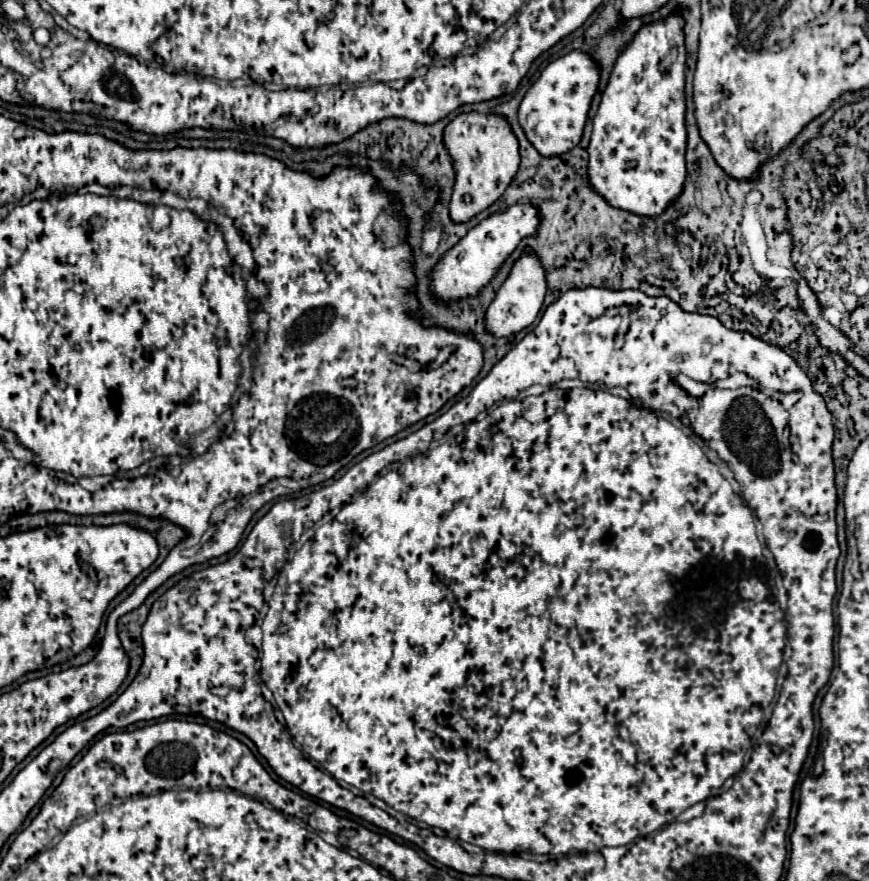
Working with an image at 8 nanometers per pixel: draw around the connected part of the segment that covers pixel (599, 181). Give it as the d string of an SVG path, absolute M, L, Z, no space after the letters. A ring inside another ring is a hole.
M674 13L662 21L644 25L636 31L632 41L620 51L608 85L602 93L600 109L594 117L590 153L590 185L612 205L636 215L660 215L670 203L678 199L686 179L684 153L687 131L684 125L684 69L686 69L686 45L684 45L684 17Z

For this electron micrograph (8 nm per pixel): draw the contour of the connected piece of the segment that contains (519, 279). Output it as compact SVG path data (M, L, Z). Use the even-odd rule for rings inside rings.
M526 249L524 255L512 267L512 273L508 275L508 279L504 281L504 285L500 287L500 291L496 293L494 301L490 303L490 307L484 315L486 331L494 337L510 337L510 335L530 327L542 307L544 295L546 295L544 269L540 265L540 259L532 253L532 249Z

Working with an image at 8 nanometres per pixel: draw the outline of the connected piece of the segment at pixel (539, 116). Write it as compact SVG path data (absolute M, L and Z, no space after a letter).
M572 51L556 59L540 73L538 81L528 89L518 109L518 121L526 131L528 141L532 141L540 155L560 155L578 145L598 79L600 69L596 69L596 63L588 57L588 53L580 51Z

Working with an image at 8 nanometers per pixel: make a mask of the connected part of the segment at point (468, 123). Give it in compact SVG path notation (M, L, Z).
M470 111L470 113L460 113L444 127L442 143L452 159L456 172L455 184L448 205L450 219L452 223L466 223L480 211L488 209L498 197L502 197L502 193L514 179L520 165L518 137L512 133L512 127L506 121L506 117Z

